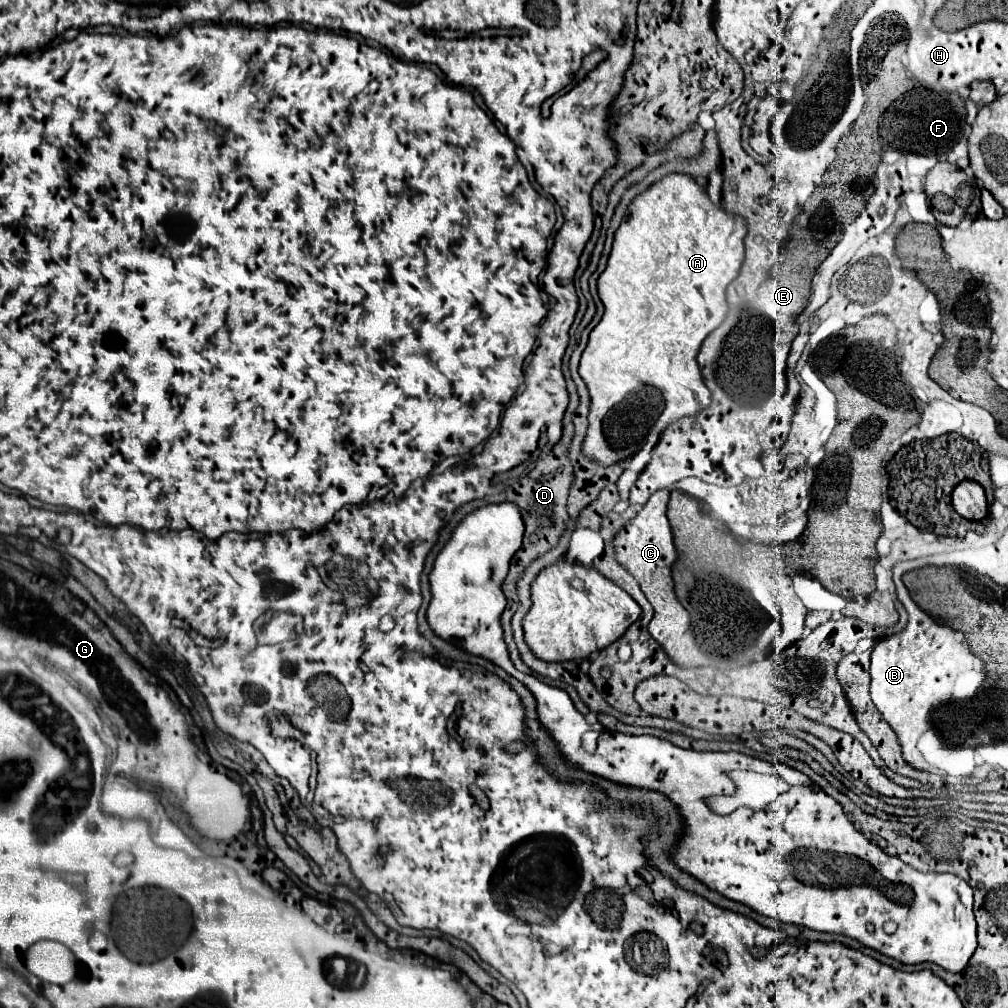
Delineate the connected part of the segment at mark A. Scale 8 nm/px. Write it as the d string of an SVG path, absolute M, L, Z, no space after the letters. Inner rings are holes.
M667 175L665 179L653 183L645 193L641 193L639 197L633 199L633 203L629 205L627 217L623 219L623 223L619 225L617 233L615 233L615 241L613 241L613 251L609 255L607 261L607 269L601 273L599 277L599 299L605 305L605 313L601 317L601 323L591 331L589 335L589 343L581 355L579 361L579 375L583 377L583 381L589 387L589 395L591 395L591 413L589 413L589 429L587 429L587 437L583 443L583 453L601 463L601 465L613 465L625 457L633 457L647 441L657 441L661 437L661 433L677 419L681 417L693 417L697 415L701 409L705 409L711 403L711 393L703 383L699 365L697 365L697 353L701 349L701 343L705 341L705 337L717 329L725 315L727 315L727 301L725 301L725 289L727 285L739 275L739 269L743 265L743 239L745 239L745 223L741 223L743 219L733 217L731 213L727 213L721 205L713 205L707 197L707 193L701 191L701 187L697 185L697 181L693 181L687 175Z

